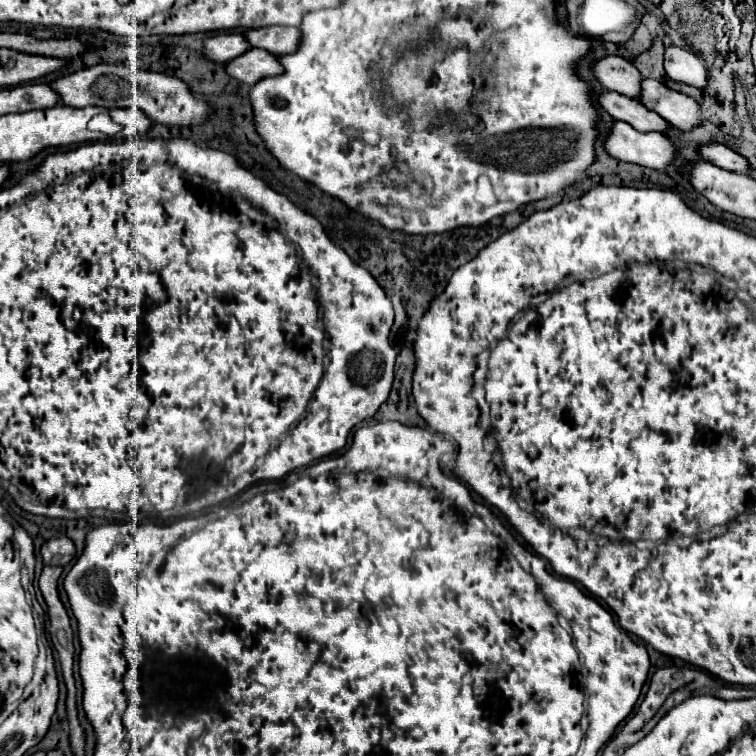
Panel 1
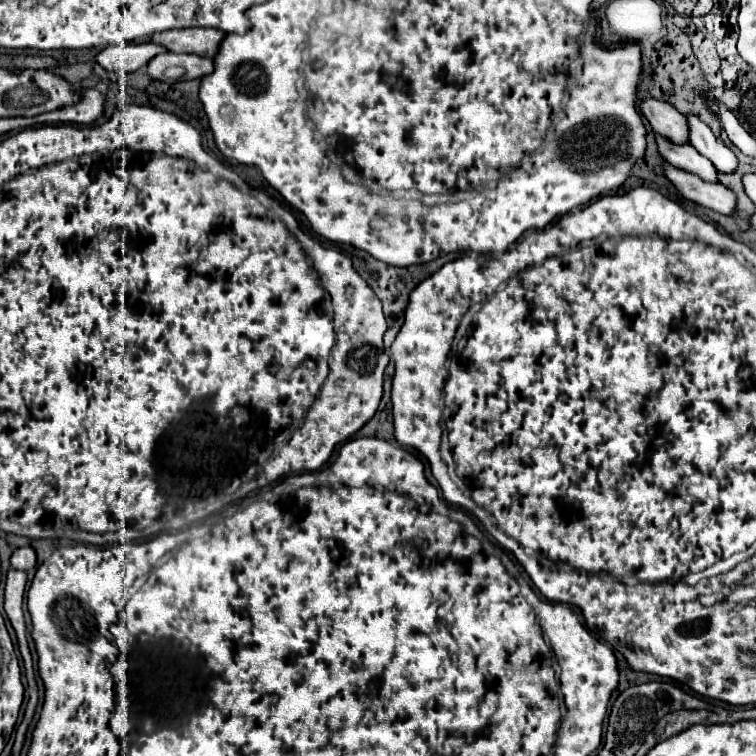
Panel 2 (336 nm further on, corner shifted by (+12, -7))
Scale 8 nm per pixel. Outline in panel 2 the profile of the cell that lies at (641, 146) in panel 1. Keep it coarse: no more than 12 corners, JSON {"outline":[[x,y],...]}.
{"outline":[[664,165],[682,193],[722,215],[736,213],[736,195],[722,183]]}

